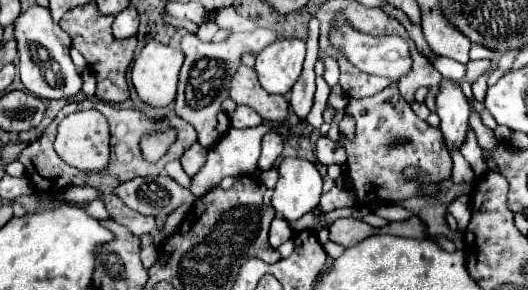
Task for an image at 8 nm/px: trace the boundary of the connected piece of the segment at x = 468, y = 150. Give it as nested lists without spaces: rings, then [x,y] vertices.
[[[470,126],[468,127],[466,140],[462,145],[460,152],[465,160],[471,165],[476,176],[480,177],[488,171],[487,164],[483,157],[483,150],[478,145],[476,135]]]

